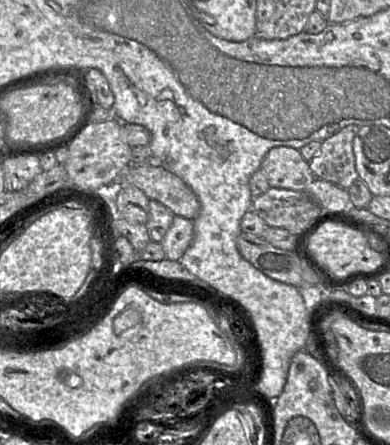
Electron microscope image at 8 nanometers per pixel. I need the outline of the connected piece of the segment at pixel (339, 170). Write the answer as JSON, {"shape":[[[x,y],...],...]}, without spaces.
{"shape":[[[348,125],[322,141],[319,152],[309,161],[315,178],[344,189],[348,189],[359,178],[353,153],[353,139],[359,127]]]}

